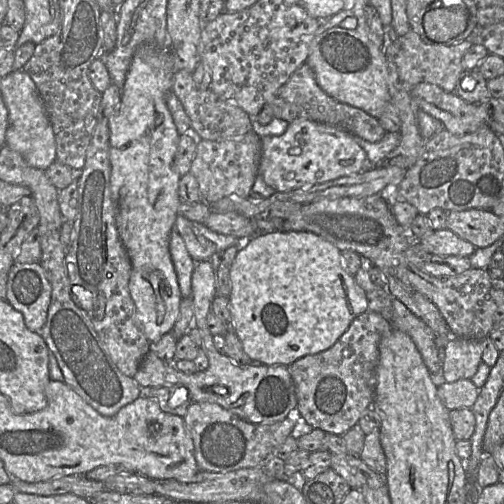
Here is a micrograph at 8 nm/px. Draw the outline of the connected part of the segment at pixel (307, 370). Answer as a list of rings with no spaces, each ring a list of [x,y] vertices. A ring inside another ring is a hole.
[[[368,309],[352,321],[349,328],[332,347],[317,354],[303,356],[288,365],[296,389],[297,408],[311,426],[342,435],[358,425],[359,418],[367,408],[373,408],[379,363],[379,343],[384,333],[391,329],[391,322],[379,313]]]

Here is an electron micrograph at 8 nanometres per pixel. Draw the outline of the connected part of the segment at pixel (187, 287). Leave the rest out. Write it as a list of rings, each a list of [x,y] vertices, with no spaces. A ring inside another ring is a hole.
[[[175,226],[170,235],[169,250],[177,274],[181,296],[182,298],[190,297],[192,273],[196,263],[190,256],[184,240]]]

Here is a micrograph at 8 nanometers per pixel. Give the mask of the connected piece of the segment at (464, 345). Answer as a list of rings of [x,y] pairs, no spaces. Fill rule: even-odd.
[[[455,338],[448,342],[442,362],[442,373],[448,383],[469,379],[483,362],[483,341]]]

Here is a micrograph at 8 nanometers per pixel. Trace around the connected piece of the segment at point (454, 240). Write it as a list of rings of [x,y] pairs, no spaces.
[[[449,229],[434,230],[421,238],[418,244],[431,253],[444,256],[470,257],[476,249],[473,244],[461,239]]]

